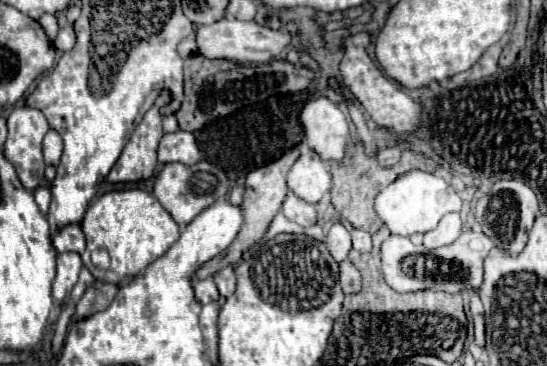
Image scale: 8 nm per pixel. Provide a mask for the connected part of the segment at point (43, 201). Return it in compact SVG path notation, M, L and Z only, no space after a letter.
M39 187L39 189L35 189L33 193L35 193L35 201L37 201L41 213L47 215L47 211L49 211L49 201L51 201L51 193L49 193L49 189L47 189L47 187Z

